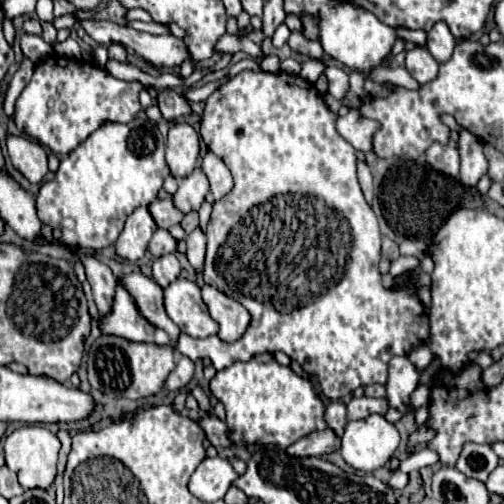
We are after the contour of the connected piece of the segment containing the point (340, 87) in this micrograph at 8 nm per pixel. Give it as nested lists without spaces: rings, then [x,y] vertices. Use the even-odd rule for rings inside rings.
[[[325,67],[325,75],[327,75],[327,81],[329,81],[329,93],[335,97],[335,99],[343,99],[349,91],[349,79],[347,79],[347,73],[339,67]]]

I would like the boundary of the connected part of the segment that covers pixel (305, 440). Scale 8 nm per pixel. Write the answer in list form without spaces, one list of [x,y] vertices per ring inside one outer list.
[[[325,427],[325,429],[317,429],[305,437],[301,437],[297,443],[293,443],[291,447],[287,447],[289,455],[297,455],[297,457],[325,457],[329,453],[339,451],[339,435]]]

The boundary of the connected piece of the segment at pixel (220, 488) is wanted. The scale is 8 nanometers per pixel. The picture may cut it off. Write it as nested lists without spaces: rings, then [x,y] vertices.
[[[203,459],[189,481],[189,491],[201,501],[219,501],[237,479],[235,469],[227,459]]]

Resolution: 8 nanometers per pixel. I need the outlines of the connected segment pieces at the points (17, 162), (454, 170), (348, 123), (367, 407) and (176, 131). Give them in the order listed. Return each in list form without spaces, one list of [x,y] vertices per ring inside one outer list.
[[[7,133],[7,149],[15,169],[19,169],[31,183],[41,183],[43,175],[47,173],[45,149],[35,141],[11,133]]]
[[[433,143],[427,151],[427,163],[433,169],[437,169],[449,177],[459,175],[459,151],[457,151],[457,147]]]
[[[349,109],[345,117],[337,117],[337,131],[341,137],[345,137],[355,149],[359,151],[371,151],[371,139],[377,131],[379,123],[371,119],[361,119],[355,109]]]
[[[351,397],[347,403],[347,419],[365,419],[373,413],[385,413],[387,411],[387,401],[385,399],[369,399],[369,397]]]
[[[175,123],[167,135],[167,165],[171,175],[189,175],[199,161],[199,135],[189,123]]]

